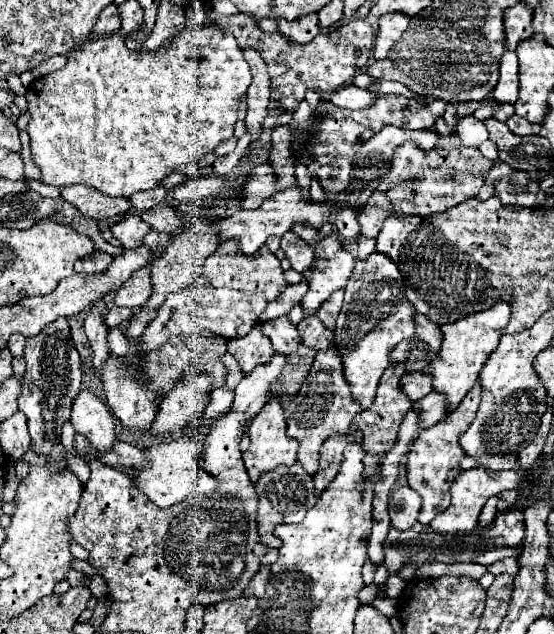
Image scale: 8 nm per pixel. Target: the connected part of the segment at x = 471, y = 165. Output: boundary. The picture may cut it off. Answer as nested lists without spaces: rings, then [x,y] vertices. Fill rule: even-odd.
[[[451,133],[449,137],[437,135],[437,143],[429,151],[421,151],[415,141],[405,141],[391,159],[389,173],[385,179],[379,181],[375,187],[375,195],[383,195],[391,187],[403,183],[403,181],[419,181],[413,187],[413,199],[411,201],[389,201],[385,197],[369,197],[369,205],[363,207],[359,213],[359,225],[361,235],[375,239],[381,231],[381,225],[387,217],[399,213],[399,215],[431,215],[431,213],[443,213],[449,207],[455,207],[471,197],[477,195],[477,191],[483,187],[483,179],[487,169],[493,167],[493,161],[485,159],[477,147],[463,145],[457,133]],[[413,155],[413,157],[411,157]],[[423,159],[423,161],[421,161]],[[385,215],[385,217],[383,217]]]

